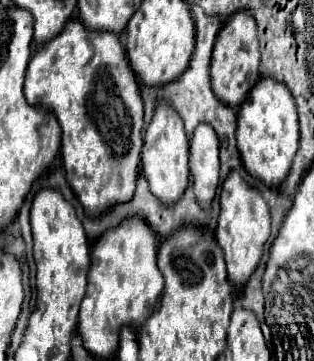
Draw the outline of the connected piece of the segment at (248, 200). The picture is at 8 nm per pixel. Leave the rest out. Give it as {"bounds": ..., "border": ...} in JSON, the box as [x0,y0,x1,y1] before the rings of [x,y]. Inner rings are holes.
{"bounds":[216,171,270,287],"border":[[[230,171],[220,191],[220,215],[218,215],[216,239],[226,257],[228,279],[236,283],[236,287],[246,283],[248,275],[252,275],[254,267],[262,257],[262,247],[268,237],[270,237],[270,209],[262,193],[244,183],[238,171]]]}

